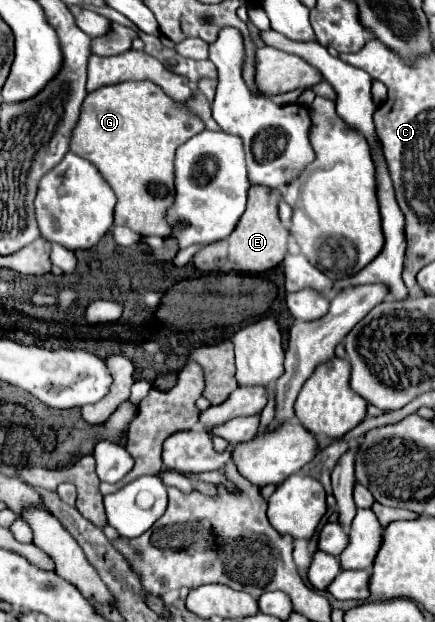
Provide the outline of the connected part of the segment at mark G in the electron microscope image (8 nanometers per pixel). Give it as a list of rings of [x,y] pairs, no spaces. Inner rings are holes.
[[[120,82],[110,86],[100,86],[90,92],[82,104],[80,120],[70,138],[70,152],[92,162],[108,186],[114,190],[118,202],[114,208],[114,226],[126,226],[140,236],[162,236],[168,238],[168,224],[164,212],[172,204],[174,182],[172,182],[172,160],[180,144],[190,140],[194,134],[202,132],[204,124],[182,104],[170,100],[162,88],[152,82]]]

